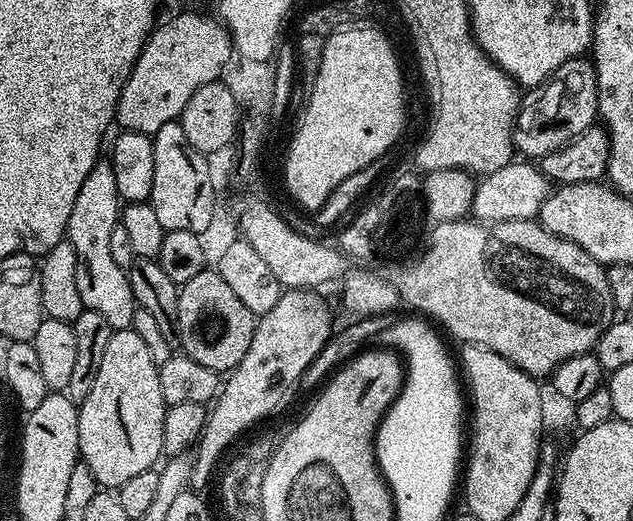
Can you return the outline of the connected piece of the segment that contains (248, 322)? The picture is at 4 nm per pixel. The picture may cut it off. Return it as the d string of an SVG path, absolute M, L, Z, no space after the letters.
M207 268L200 276L192 276L178 291L177 341L182 341L181 353L187 354L196 364L219 372L229 372L244 360L248 344L256 325L256 316L236 297L236 292L224 284L217 269Z

